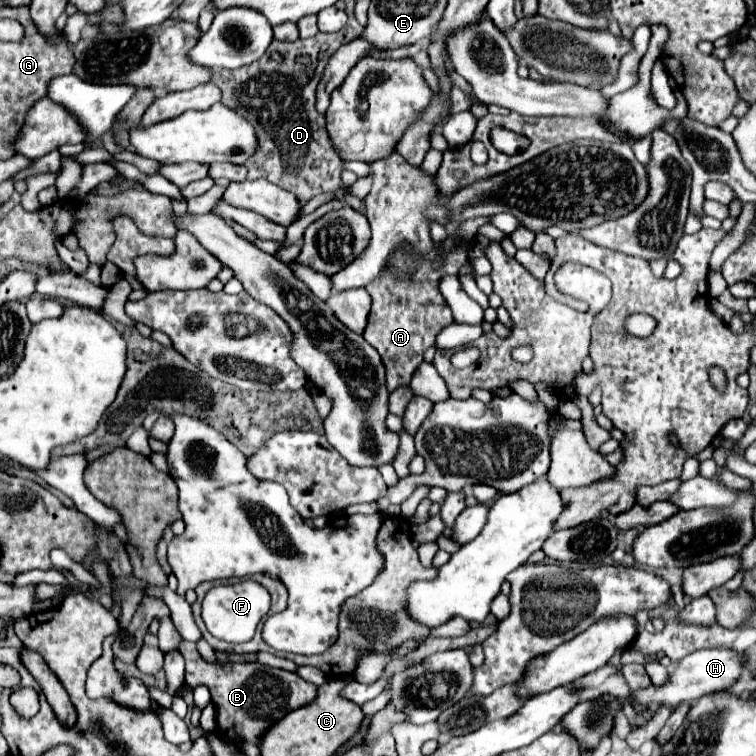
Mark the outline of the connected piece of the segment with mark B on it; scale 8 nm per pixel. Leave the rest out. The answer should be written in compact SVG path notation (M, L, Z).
M182 640L178 650L182 652L185 660L185 677L184 681L190 687L195 688L204 684L208 686L212 694L212 702L218 712L218 726L216 734L228 742L236 740L248 740L252 744L258 744L266 728L270 728L270 722L278 722L284 714L310 704L316 698L316 686L302 680L298 674L278 670L272 666L264 666L260 662L206 662L194 642Z

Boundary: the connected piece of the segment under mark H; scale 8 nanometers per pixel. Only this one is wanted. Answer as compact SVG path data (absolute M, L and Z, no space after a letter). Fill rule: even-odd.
M726 646L696 650L696 652L688 654L686 658L682 658L680 662L670 666L670 676L668 676L664 686L660 686L660 688L650 686L650 688L632 692L632 698L636 698L638 702L642 702L646 706L664 706L664 704L678 706L680 702L692 702L704 694L726 690L732 684L736 684L744 664L746 664L746 656L732 650L732 648L726 648Z

